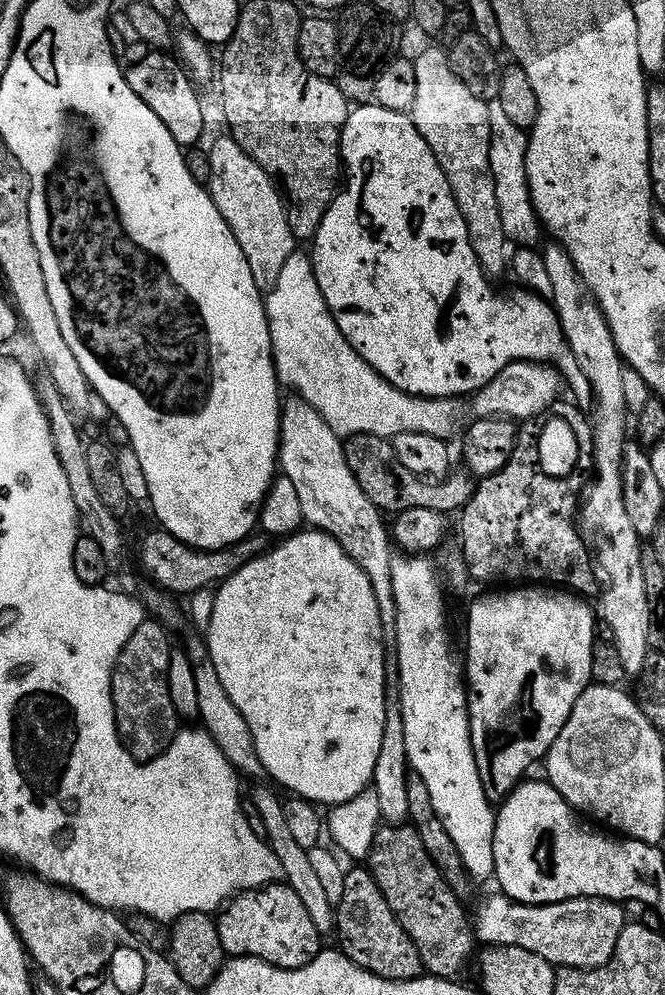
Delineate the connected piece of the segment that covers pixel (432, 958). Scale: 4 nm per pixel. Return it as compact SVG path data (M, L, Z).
M410 824L381 825L375 834L371 850L366 857L366 864L371 875L378 882L390 910L394 911L399 925L406 931L419 952L421 967L429 974L444 979L457 979L464 968L466 958L476 947L475 932L467 914L464 912L461 899L450 890L442 878L441 872L433 865L433 860L426 853L421 836Z

